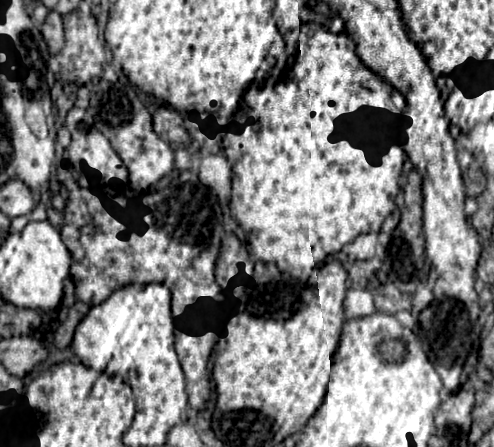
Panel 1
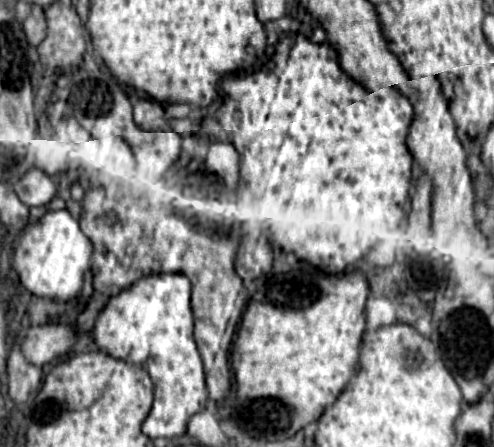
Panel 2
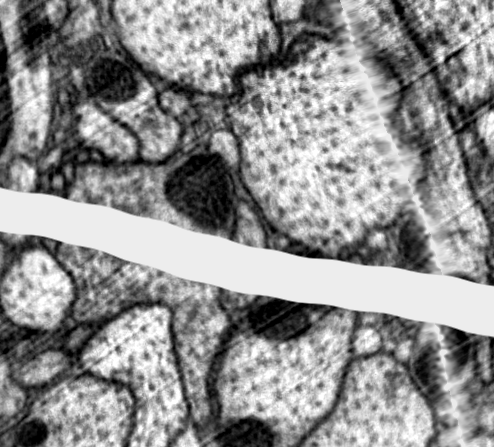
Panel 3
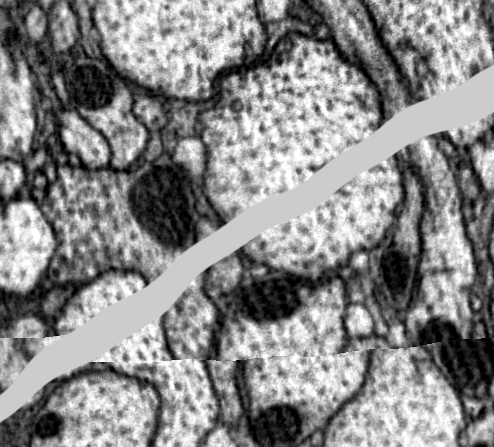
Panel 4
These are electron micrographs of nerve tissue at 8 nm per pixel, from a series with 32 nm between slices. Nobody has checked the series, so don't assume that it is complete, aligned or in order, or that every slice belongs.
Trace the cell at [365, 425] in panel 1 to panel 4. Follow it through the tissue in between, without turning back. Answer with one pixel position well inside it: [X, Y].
[394, 446]

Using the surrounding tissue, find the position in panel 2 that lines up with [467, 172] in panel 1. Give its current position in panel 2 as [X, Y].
[475, 179]

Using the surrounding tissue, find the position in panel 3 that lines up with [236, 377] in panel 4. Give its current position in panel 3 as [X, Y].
[209, 384]

